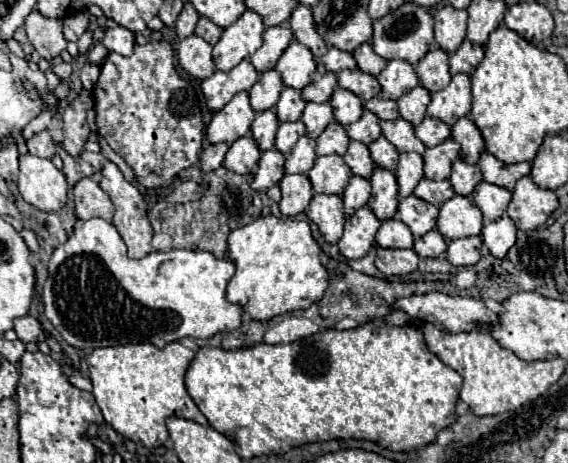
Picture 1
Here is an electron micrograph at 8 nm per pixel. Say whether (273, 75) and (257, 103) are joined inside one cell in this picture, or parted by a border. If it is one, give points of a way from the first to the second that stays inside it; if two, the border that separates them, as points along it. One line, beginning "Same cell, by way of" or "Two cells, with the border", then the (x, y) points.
Same cell, by way of (268, 97)

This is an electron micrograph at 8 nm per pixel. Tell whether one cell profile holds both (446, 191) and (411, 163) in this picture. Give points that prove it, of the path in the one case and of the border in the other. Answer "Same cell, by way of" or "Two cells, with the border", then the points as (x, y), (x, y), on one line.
Two cells, with the border (413, 195), (414, 188), (416, 188), (416, 186), (420, 183), (420, 180), (423, 180), (425, 177)

